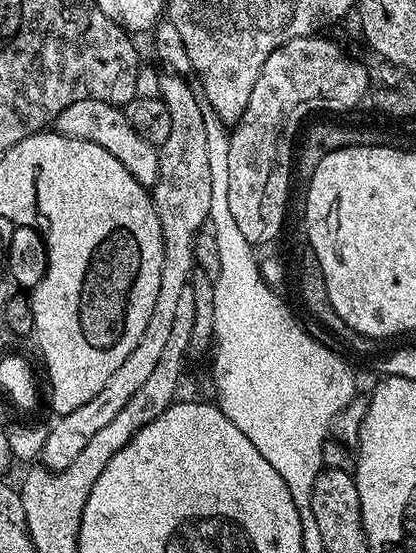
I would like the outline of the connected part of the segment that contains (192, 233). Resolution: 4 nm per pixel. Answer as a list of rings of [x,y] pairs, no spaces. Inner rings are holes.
[[[173,71],[167,74],[167,77],[159,79],[157,92],[168,107],[168,115],[172,115],[172,132],[160,146],[160,179],[152,186],[156,215],[160,219],[160,231],[164,235],[160,291],[156,295],[156,304],[152,306],[152,315],[144,327],[144,335],[140,335],[136,347],[132,347],[132,352],[128,354],[128,359],[120,363],[120,368],[108,378],[108,383],[104,383],[100,392],[93,399],[88,399],[84,407],[76,407],[76,411],[61,414],[57,418],[58,422],[47,428],[40,461],[51,471],[67,469],[76,455],[80,455],[80,451],[88,447],[92,435],[108,427],[108,423],[112,423],[112,419],[116,419],[116,415],[124,411],[128,399],[132,399],[132,395],[136,395],[136,391],[140,391],[140,387],[148,383],[156,363],[160,363],[160,355],[164,355],[164,346],[168,343],[176,319],[180,295],[188,288],[190,273],[196,268],[194,242],[209,222],[212,207],[212,174],[208,171],[207,154],[208,131],[204,129],[204,105],[195,86],[190,86],[185,76]]]

